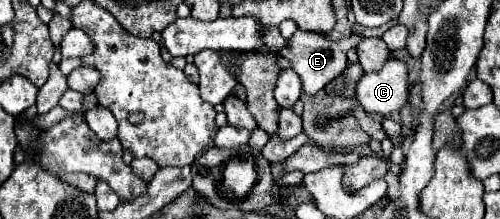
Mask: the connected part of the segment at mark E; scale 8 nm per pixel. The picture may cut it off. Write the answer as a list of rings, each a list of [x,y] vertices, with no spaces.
[[[297,29],[295,35],[287,41],[287,47],[281,49],[281,57],[289,59],[291,61],[291,67],[293,71],[299,75],[301,83],[303,83],[303,93],[307,95],[317,95],[327,83],[331,83],[335,77],[339,77],[349,61],[347,61],[347,53],[349,49],[353,49],[357,43],[359,43],[361,37],[357,35],[351,35],[347,39],[341,39],[341,41],[331,41],[327,39],[325,35],[319,35],[319,33],[309,33],[309,31],[301,31]]]

